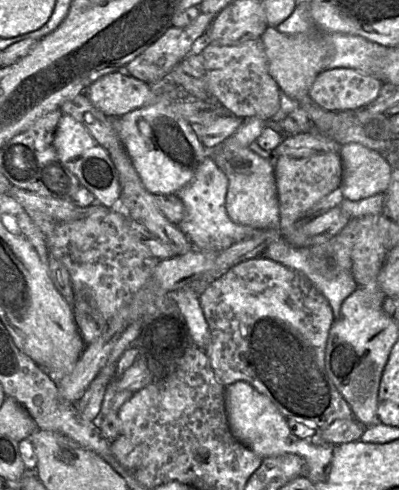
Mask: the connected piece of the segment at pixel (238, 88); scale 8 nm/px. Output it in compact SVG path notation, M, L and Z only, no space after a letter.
M261 38L238 45L209 44L201 50L211 96L239 118L258 117L270 123L280 108L281 90L268 71Z

